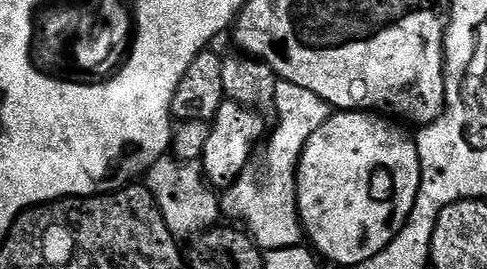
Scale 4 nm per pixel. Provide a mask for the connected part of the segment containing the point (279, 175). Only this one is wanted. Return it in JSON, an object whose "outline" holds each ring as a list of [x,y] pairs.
{"outline":[[[280,80],[276,84],[275,117],[276,127],[273,130],[271,127],[266,138],[268,147],[264,150],[264,167],[261,170],[245,170],[244,175],[222,194],[223,213],[232,218],[241,218],[252,241],[264,252],[299,246],[305,241],[306,235],[296,207],[296,169],[306,140],[310,140],[312,133],[318,132],[325,120],[326,103],[310,94],[306,88]]]}

